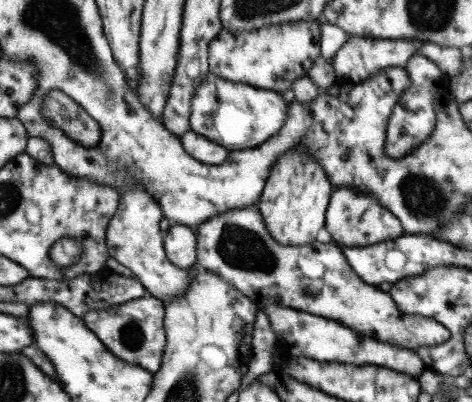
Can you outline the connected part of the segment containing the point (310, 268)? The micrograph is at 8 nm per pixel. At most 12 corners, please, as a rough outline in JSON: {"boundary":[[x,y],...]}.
{"boundary":[[257,204],[193,227],[195,263],[405,349],[443,343],[334,243],[277,244]]}

